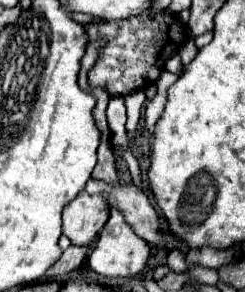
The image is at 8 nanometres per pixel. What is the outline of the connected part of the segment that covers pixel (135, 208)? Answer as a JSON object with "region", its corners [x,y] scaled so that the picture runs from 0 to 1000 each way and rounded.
{"region":[[[478,589],[486,623],[478,630],[429,630],[420,616],[363,616],[347,651],[363,664],[388,658],[437,658],[453,712],[478,712],[510,760],[551,788],[559,808],[576,808],[592,829],[649,836],[657,795],[649,795],[649,740],[616,692],[600,685],[592,658],[543,630],[543,610],[527,589]]]}

